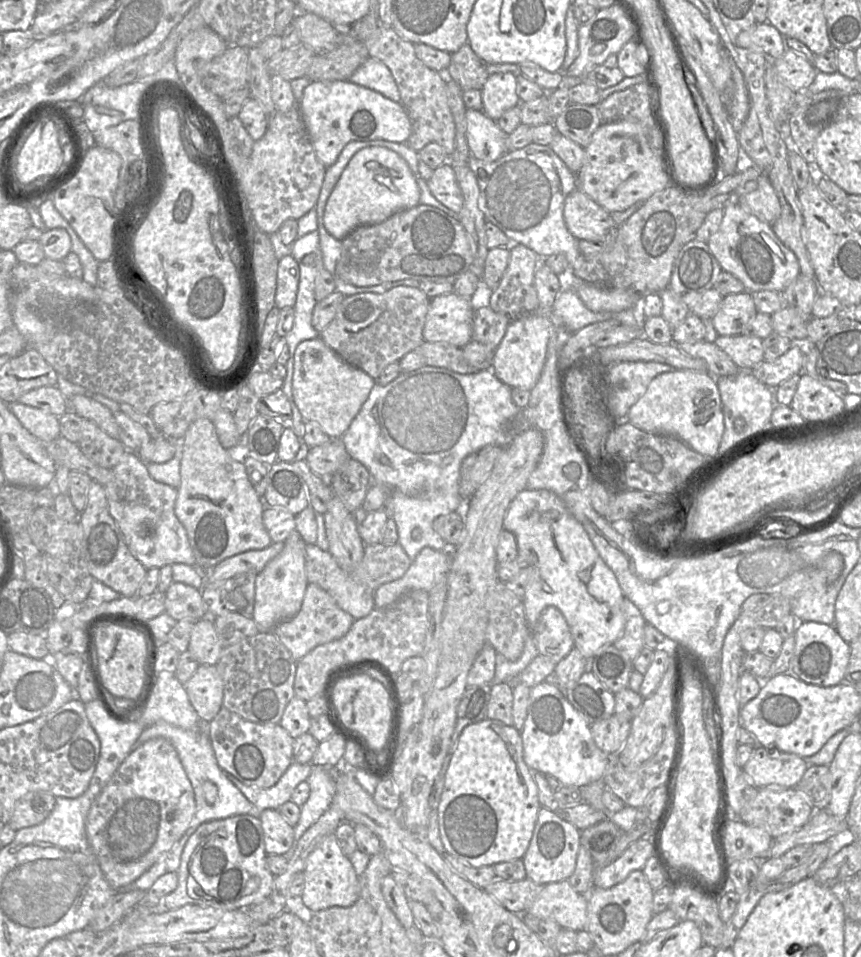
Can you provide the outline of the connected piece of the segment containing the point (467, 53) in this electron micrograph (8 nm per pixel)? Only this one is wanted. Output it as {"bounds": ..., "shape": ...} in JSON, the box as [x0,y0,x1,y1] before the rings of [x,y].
{"bounds":[444,43,489,91],"shape":[[[466,43],[451,54],[450,64],[444,75],[455,81],[463,91],[481,90],[489,75],[486,65]]]}

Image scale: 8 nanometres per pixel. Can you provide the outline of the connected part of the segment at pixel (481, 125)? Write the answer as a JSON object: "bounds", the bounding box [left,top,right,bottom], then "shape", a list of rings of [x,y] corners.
{"bounds":[466,109,507,162],"shape":[[[467,109],[466,137],[470,155],[484,162],[499,159],[507,152],[507,135],[497,124],[482,110]]]}

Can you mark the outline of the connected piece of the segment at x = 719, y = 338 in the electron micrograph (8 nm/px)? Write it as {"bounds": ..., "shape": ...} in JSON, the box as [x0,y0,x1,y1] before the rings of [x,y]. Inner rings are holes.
{"bounds":[713,334,764,370],"shape":[[[742,334],[716,335],[713,343],[723,350],[740,370],[751,370],[764,361],[762,340]]]}

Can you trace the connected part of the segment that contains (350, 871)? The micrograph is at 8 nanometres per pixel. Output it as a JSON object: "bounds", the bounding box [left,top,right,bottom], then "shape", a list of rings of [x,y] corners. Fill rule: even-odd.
{"bounds":[300,833,359,913],"shape":[[[334,833],[319,842],[308,856],[301,874],[304,877],[304,887],[300,897],[304,905],[313,913],[335,906],[351,906],[359,897],[359,876],[349,858],[342,853]]]}

